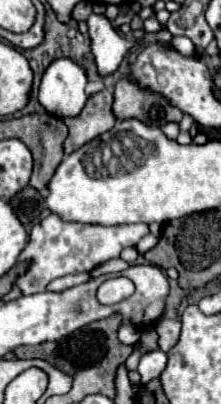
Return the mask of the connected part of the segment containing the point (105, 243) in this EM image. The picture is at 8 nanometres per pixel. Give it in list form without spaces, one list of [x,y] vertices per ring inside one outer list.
[[[52,213],[42,223],[38,223],[32,233],[28,245],[20,253],[20,261],[30,261],[28,271],[18,277],[16,285],[22,289],[24,295],[42,293],[46,285],[64,275],[76,273],[90,273],[96,265],[120,257],[120,251],[128,245],[136,245],[144,235],[148,235],[148,225],[132,223],[132,225],[84,225],[74,221],[64,221],[60,215]]]

